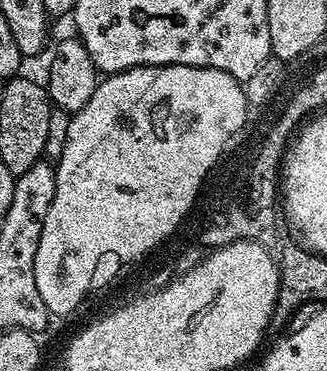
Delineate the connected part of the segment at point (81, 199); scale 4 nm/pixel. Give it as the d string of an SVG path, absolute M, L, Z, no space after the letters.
M141 65L135 69L125 69L122 73L103 76L98 82L96 91L80 111L69 118L70 126L66 129L66 142L62 145L62 154L56 160L56 195L52 195L52 207L48 207L48 215L44 219L44 231L40 231L40 247L36 247L36 288L40 291L40 299L44 299L46 310L51 315L70 313L97 285L110 281L122 265L134 261L137 257L153 254L178 229L178 224L190 213L194 200L199 200L200 190L207 180L208 174L217 163L222 148L236 132L248 124L246 118L248 104L243 89L243 82L232 75L215 69L197 69L187 65Z

